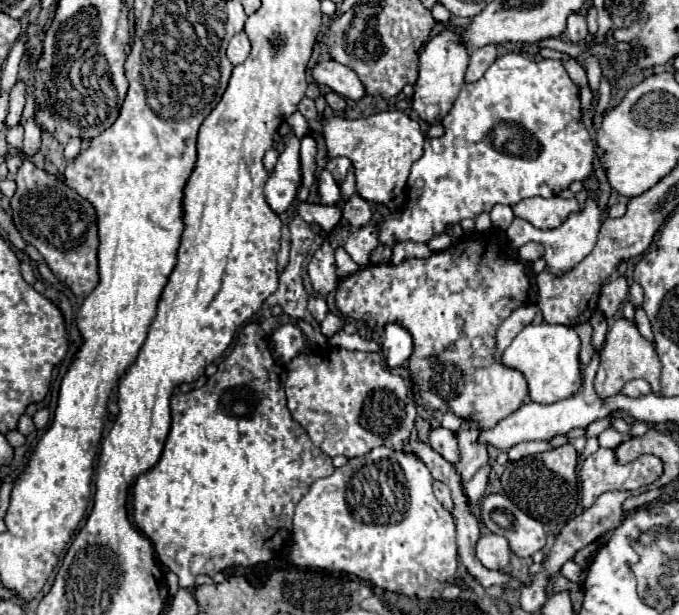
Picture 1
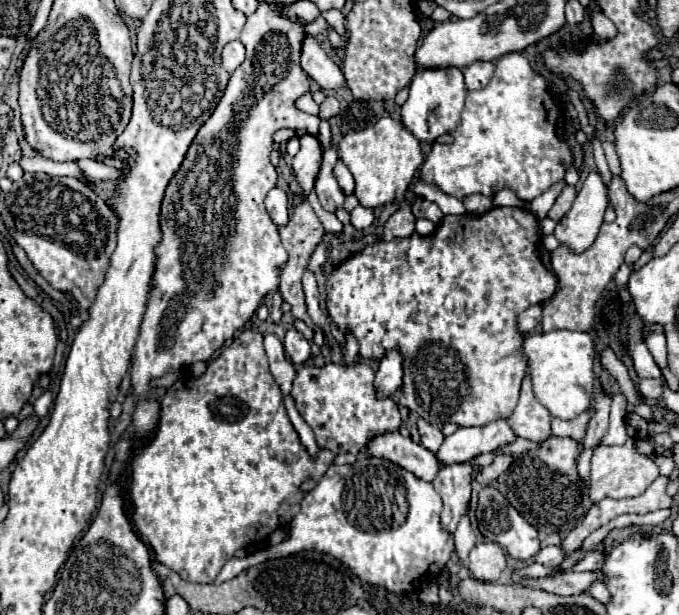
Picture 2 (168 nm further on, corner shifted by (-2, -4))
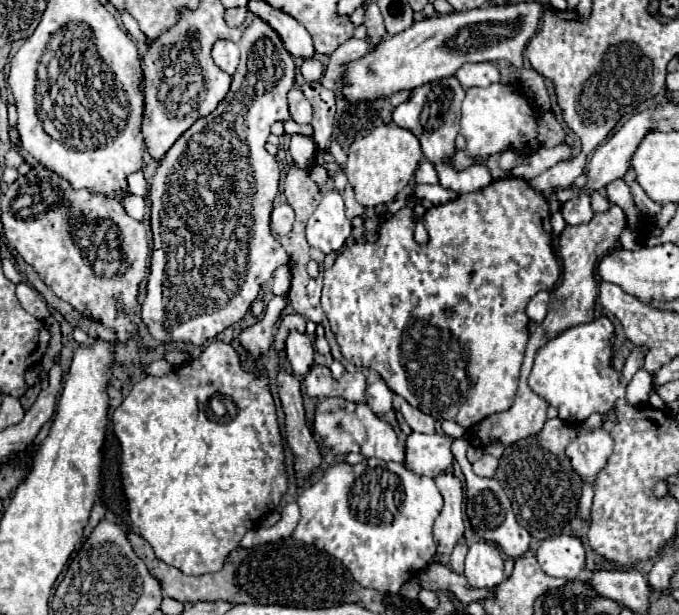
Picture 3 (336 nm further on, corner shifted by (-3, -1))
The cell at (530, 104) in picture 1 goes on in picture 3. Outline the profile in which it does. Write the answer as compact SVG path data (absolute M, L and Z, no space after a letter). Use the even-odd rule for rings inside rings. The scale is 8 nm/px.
M493 83L485 89L481 87L471 87L467 89L467 95L463 99L463 107L461 107L461 131L459 131L465 141L467 141L467 149L465 151L457 151L453 157L453 165L457 169L463 169L467 165L471 165L473 157L487 157L491 153L499 153L505 149L513 149L519 153L531 153L539 149L539 141L537 141L537 113L531 107L531 103L527 101L525 95L521 95L515 85L507 83Z

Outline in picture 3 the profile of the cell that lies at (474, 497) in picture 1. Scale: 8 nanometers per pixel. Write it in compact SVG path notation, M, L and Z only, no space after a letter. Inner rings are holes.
M461 539L459 545L451 553L451 567L453 567L455 573L463 573L463 559L465 559L465 555L467 555L467 543L465 543L465 539Z

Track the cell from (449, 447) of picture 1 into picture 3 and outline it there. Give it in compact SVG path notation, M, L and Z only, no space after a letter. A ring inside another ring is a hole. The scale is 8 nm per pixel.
M407 401L401 403L401 409L399 409L405 417L405 421L409 423L409 427L413 431L419 431L419 433L433 433L435 431L435 419L423 411L419 411L417 407L411 407Z

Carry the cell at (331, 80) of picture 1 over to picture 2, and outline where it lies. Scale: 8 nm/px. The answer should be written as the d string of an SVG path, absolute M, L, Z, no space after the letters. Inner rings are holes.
M306 36L306 44L302 44L302 60L300 60L304 72L324 90L338 90L346 88L346 78L340 70L340 66L326 56L326 52L318 46L318 42L312 36Z

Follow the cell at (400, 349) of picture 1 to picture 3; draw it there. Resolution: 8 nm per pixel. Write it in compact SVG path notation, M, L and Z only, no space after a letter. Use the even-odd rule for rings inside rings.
M381 377L367 387L367 405L377 417L383 417L387 411L391 411L391 389Z

